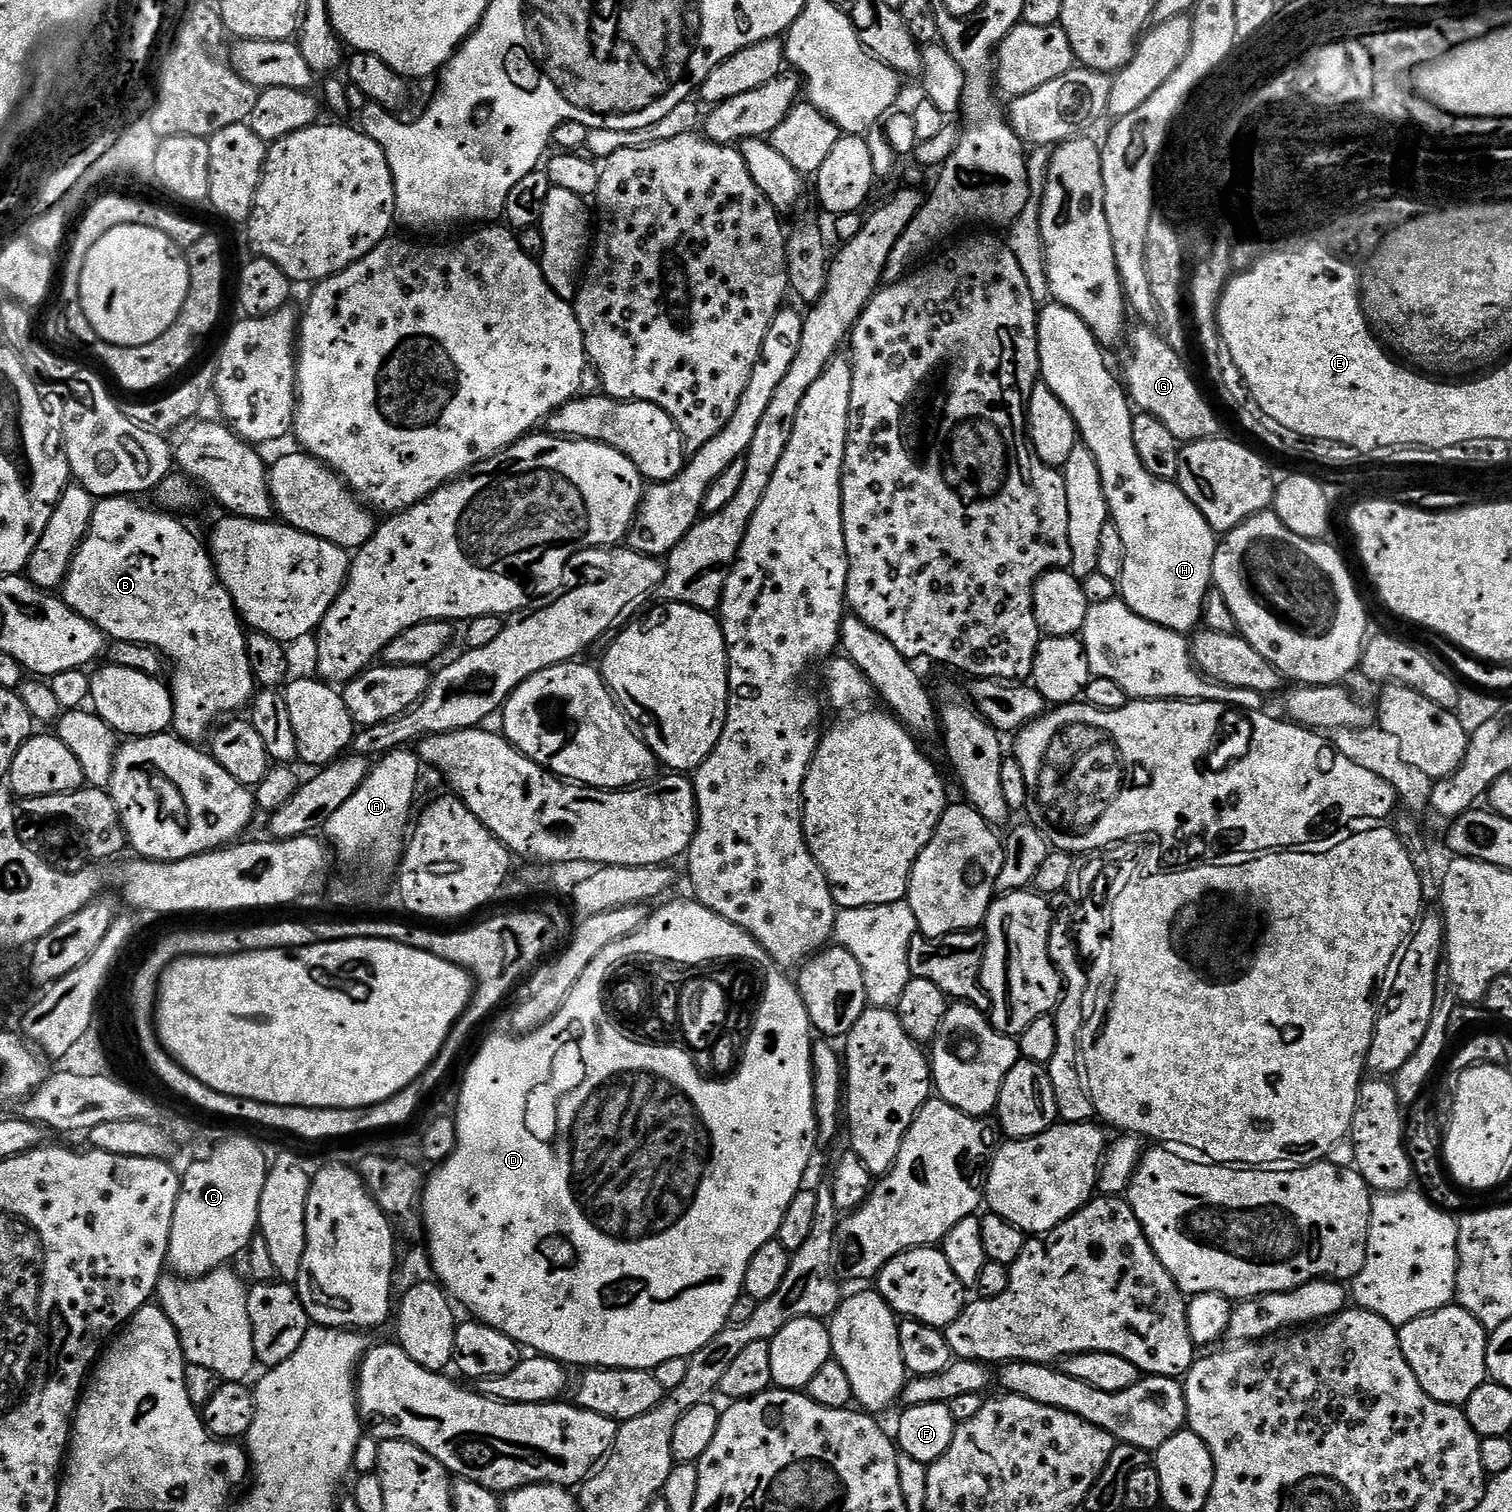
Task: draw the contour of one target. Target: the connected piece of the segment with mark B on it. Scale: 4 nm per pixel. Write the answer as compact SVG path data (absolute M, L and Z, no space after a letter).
M110 496L101 499L97 503L92 515L92 525L88 527L88 537L80 544L76 552L76 557L72 560L72 565L68 568L68 576L62 585L62 599L68 607L73 608L78 615L86 618L94 626L98 626L105 637L113 641L134 642L135 644L145 644L151 648L156 648L170 661L170 691L172 694L172 727L171 731L179 736L181 740L189 742L200 742L200 739L207 737L213 731L215 722L219 716L227 717L229 714L236 714L239 708L247 709L252 703L254 693L258 685L256 677L252 675L250 658L248 657L248 637L245 625L240 619L240 613L236 610L236 604L230 598L230 594L224 589L224 583L216 575L216 566L212 563L209 549L180 521L175 515L155 507L143 508L141 501L127 496Z

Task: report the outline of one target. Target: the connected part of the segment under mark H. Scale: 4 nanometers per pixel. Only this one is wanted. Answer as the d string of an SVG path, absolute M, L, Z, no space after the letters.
M1055 302L1045 303L1038 315L1037 340L1042 382L1056 395L1058 402L1070 410L1070 418L1074 418L1079 439L1090 450L1090 454L1094 454L1094 462L1098 462L1098 474L1102 474L1102 490L1106 490L1111 523L1118 526L1118 534L1122 534L1122 543L1126 546L1126 562L1118 581L1119 599L1130 606L1134 614L1156 625L1175 632L1191 633L1201 623L1208 589L1213 587L1212 563L1218 543L1217 533L1212 531L1194 502L1186 498L1179 483L1154 478L1150 470L1142 466L1142 458L1138 458L1138 450L1134 450L1133 405L1123 383L1117 377L1116 380L1112 377L1104 361L1105 349L1094 338L1090 326L1086 326L1086 322L1082 322L1074 310Z

